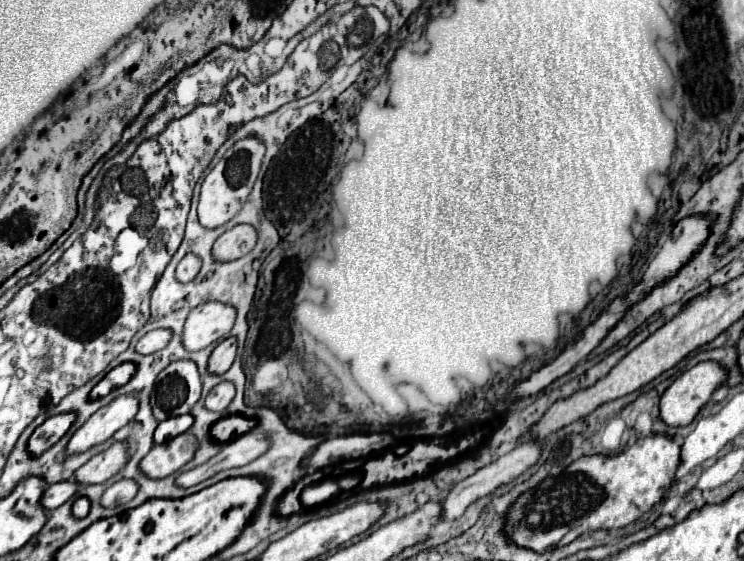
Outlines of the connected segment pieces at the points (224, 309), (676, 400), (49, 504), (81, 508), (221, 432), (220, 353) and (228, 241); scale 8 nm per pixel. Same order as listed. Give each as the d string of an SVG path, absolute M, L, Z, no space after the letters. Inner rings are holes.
M206 302L190 310L186 324L184 324L184 334L182 334L182 344L186 350L202 350L216 340L228 336L230 328L234 326L236 320L236 310L228 304L220 302Z
M714 360L698 362L694 368L686 370L680 378L676 378L672 382L672 386L664 392L664 396L660 400L660 418L668 426L688 426L696 418L700 408L704 404L708 404L714 390L726 382L726 378L728 378L728 370L720 362L714 362Z
M68 480L68 482L58 482L58 484L52 484L44 490L42 494L42 508L44 510L54 510L58 506L62 506L66 500L70 500L76 490L80 486L74 482L74 480Z
M76 498L72 504L72 516L74 518L84 518L90 510L90 500L88 498Z
M226 416L210 428L210 438L214 438L214 442L218 444L224 444L246 434L250 428L254 428L254 424L256 424L254 420L248 420L242 416Z
M230 336L230 338L224 338L210 354L210 360L208 360L208 372L210 374L224 374L232 362L234 362L234 356L236 356L236 338Z
M240 224L234 226L232 230L224 232L212 246L212 256L216 262L232 262L238 260L242 256L246 256L258 240L258 232L248 226L248 224Z

